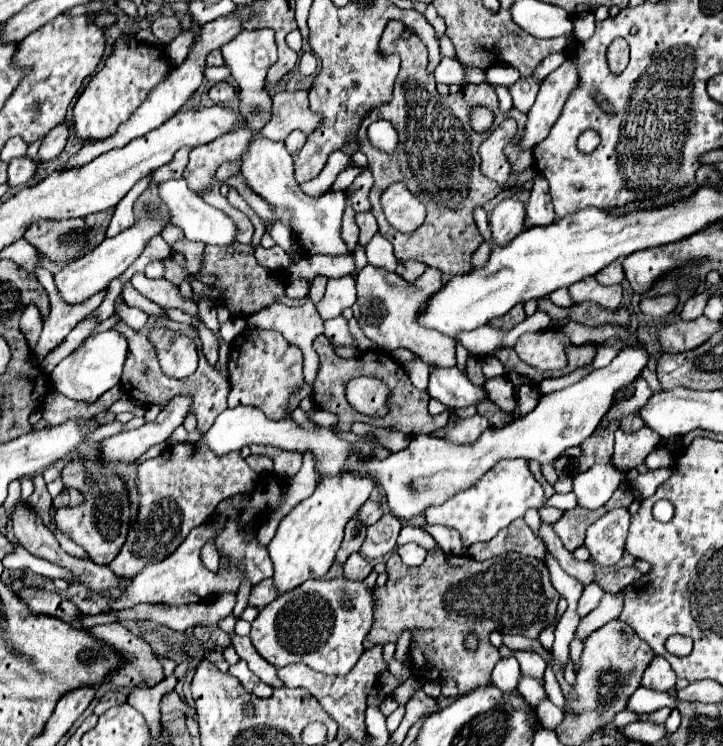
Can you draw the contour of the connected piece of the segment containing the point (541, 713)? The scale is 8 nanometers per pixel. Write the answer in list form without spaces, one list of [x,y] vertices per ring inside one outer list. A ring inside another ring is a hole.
[[[547,698],[539,702],[537,716],[539,716],[539,722],[549,730],[555,730],[557,724],[563,720],[563,712],[555,704],[551,704]]]

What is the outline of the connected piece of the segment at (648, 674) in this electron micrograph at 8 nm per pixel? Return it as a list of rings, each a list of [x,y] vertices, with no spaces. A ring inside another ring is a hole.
[[[653,658],[653,664],[645,670],[641,678],[641,686],[657,690],[657,692],[667,692],[675,686],[677,676],[673,676],[673,670],[669,668],[669,662],[665,658]]]

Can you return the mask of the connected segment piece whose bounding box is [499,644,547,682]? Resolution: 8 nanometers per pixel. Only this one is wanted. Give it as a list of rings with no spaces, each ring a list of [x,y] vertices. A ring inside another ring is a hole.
[[[504,644],[499,648],[499,653],[501,657],[513,656],[517,658],[517,662],[521,666],[521,674],[531,676],[531,678],[535,678],[539,682],[543,680],[543,672],[545,672],[545,666],[547,664],[545,664],[545,660],[539,654],[525,652],[525,650],[511,650]]]

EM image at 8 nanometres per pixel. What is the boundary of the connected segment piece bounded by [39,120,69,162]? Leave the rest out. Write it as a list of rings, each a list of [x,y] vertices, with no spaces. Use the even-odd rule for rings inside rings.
[[[63,120],[57,128],[53,128],[53,132],[49,132],[49,136],[43,138],[43,144],[39,148],[39,160],[53,160],[57,154],[61,154],[61,150],[65,148],[69,138],[69,126],[67,120]]]

